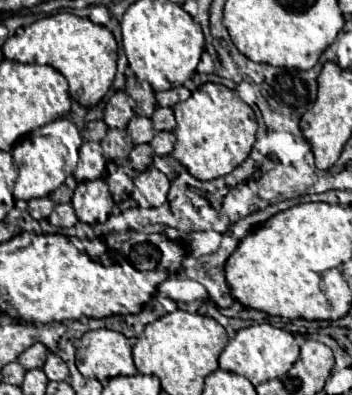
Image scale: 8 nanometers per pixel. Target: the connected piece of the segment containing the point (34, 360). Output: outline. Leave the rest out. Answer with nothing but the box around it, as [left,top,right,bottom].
[18,344,48,370]

